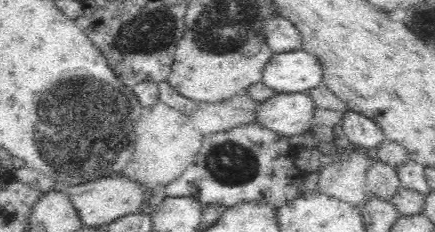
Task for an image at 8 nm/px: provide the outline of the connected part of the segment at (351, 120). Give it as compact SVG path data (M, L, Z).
M351 110L344 116L341 130L345 143L371 153L386 140L383 129L373 119Z

